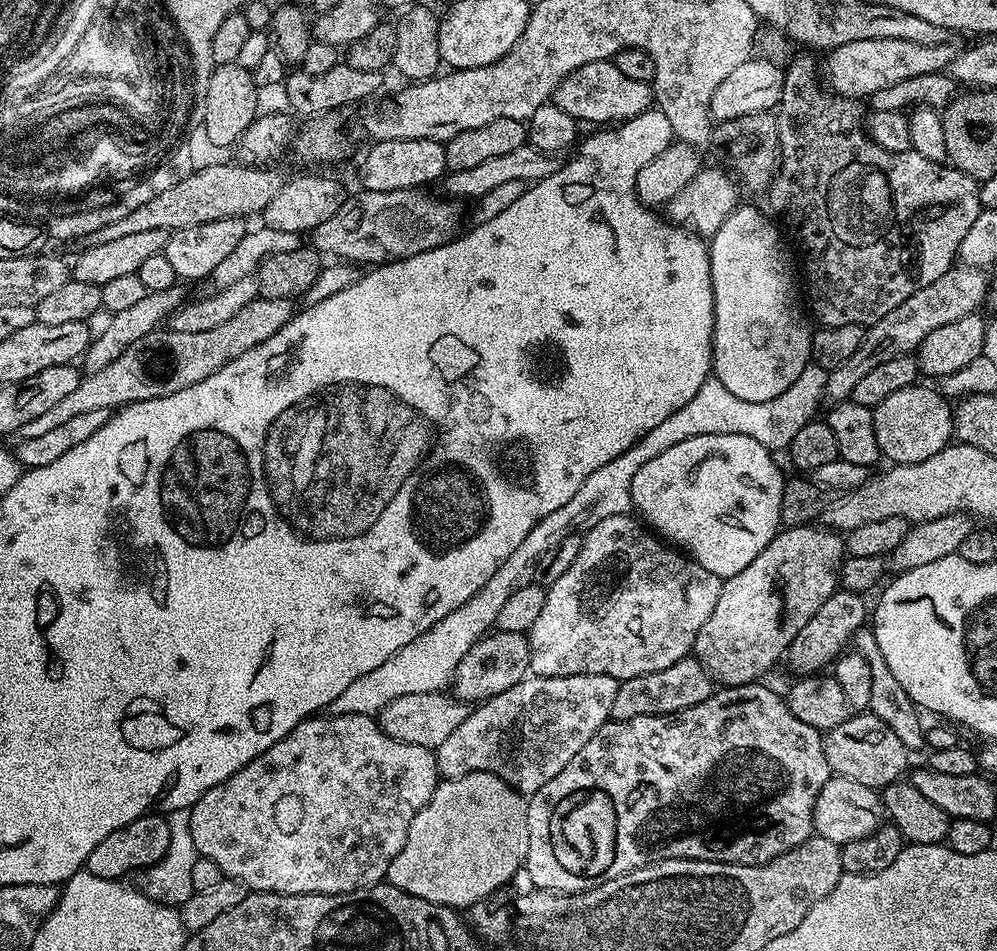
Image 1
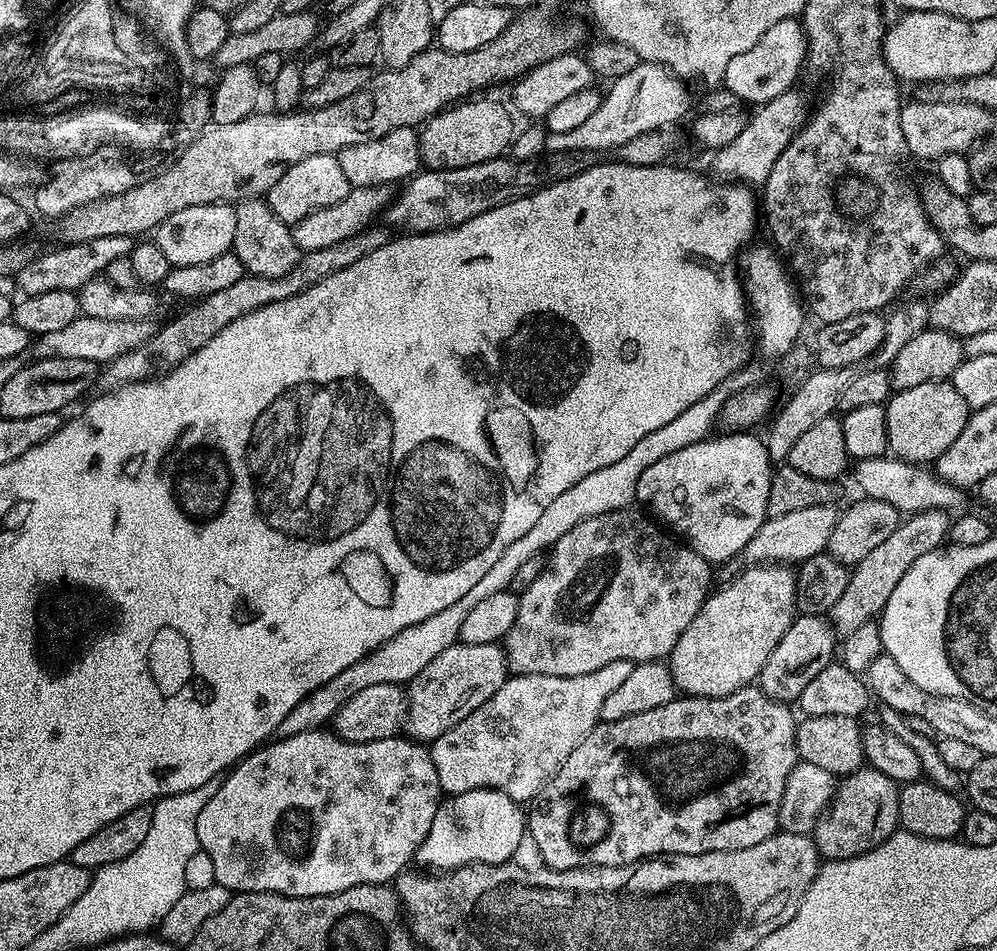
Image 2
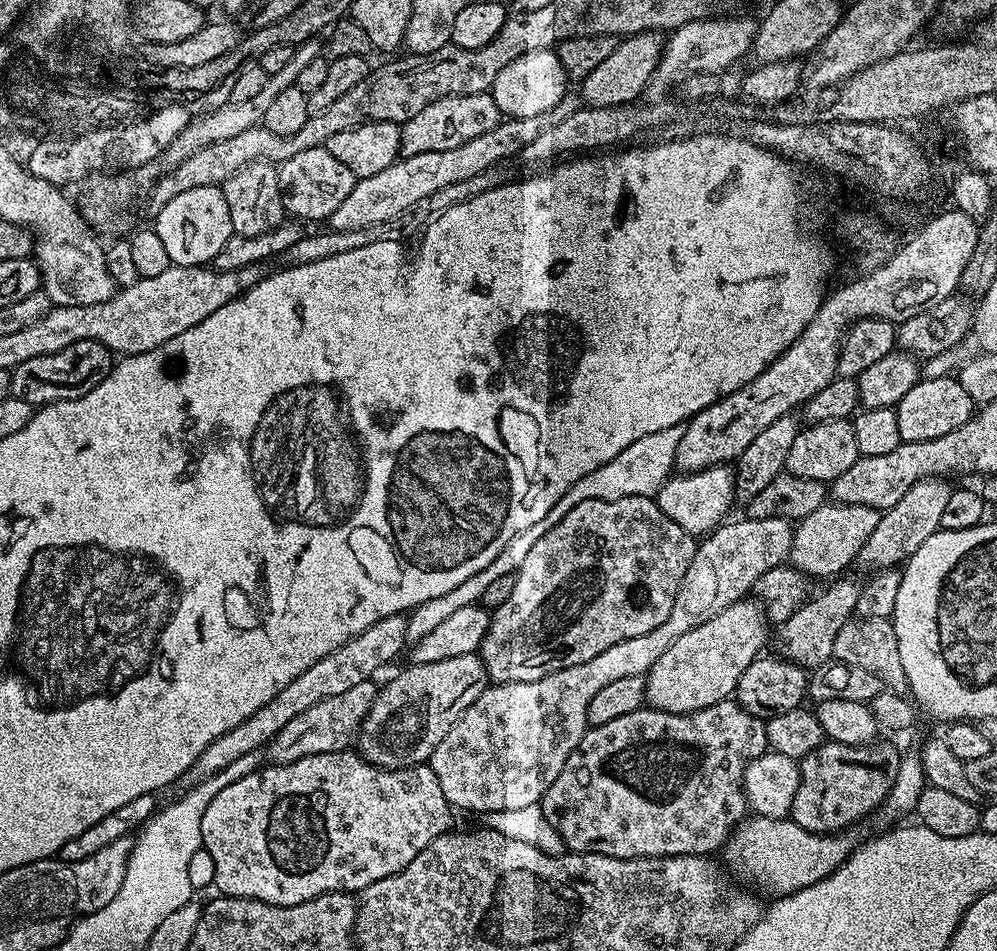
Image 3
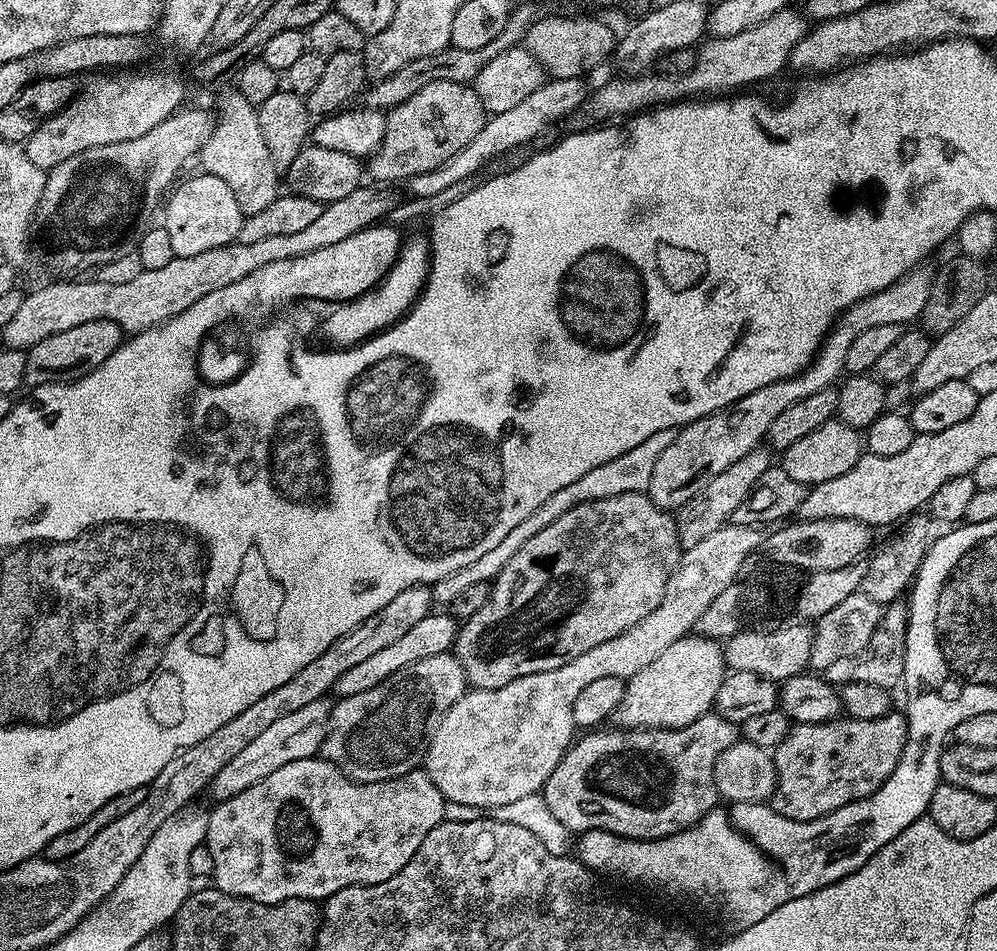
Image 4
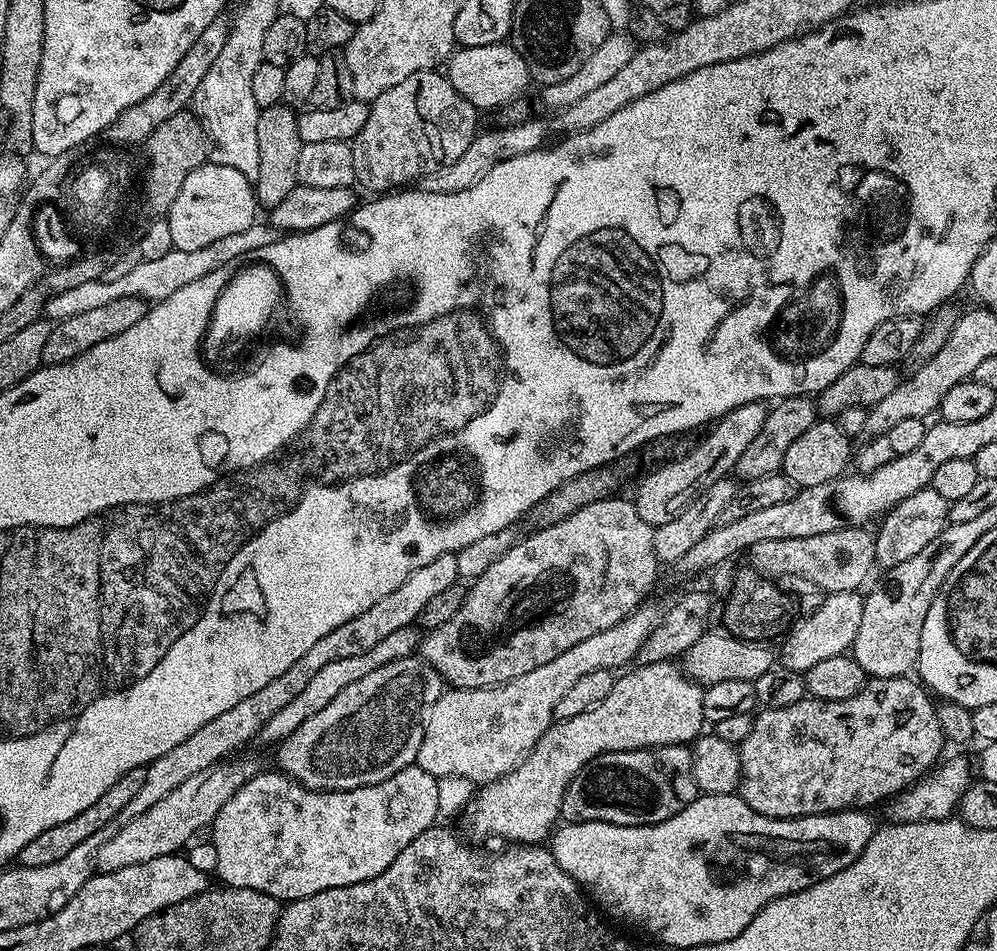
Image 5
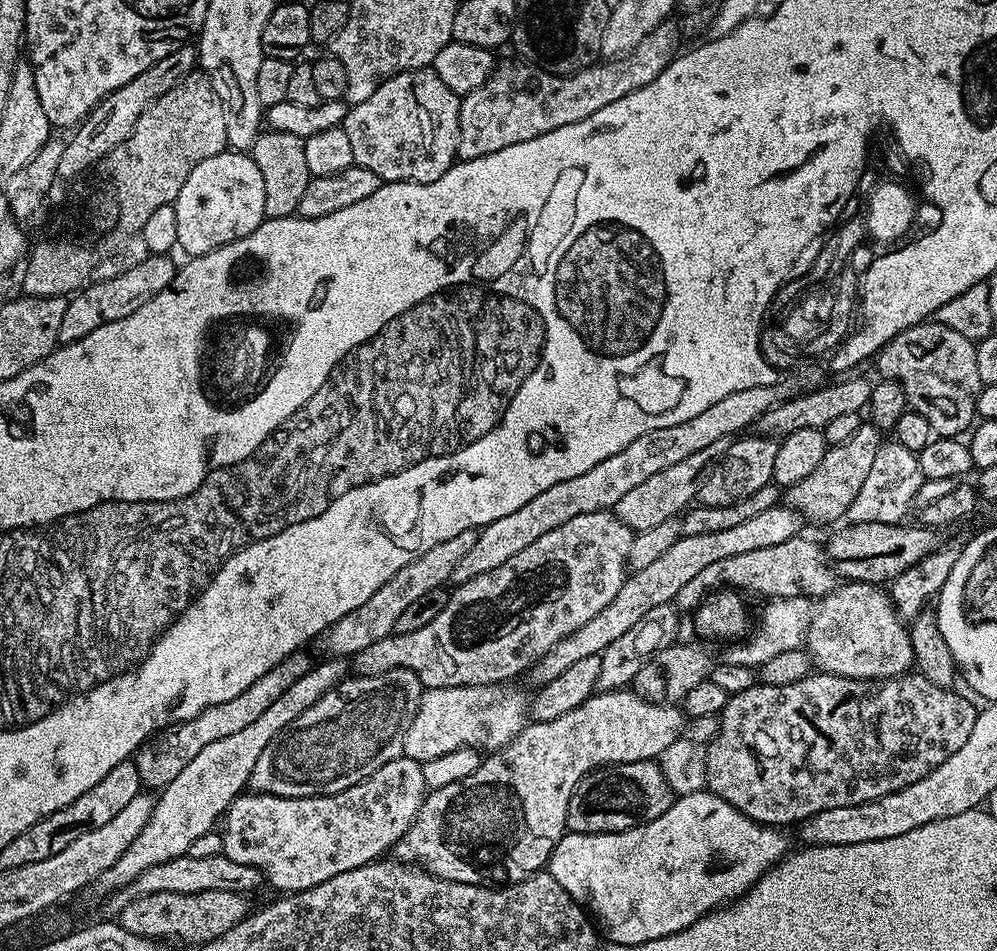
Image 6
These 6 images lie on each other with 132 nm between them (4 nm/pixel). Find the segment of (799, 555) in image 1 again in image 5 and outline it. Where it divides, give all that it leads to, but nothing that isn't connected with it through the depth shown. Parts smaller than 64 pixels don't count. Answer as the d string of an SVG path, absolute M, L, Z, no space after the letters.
M663 660L657 664L629 667L623 674L617 675L614 690L610 690L610 694L606 694L606 698L602 698L598 706L586 710L586 714L577 714L575 718L553 722L517 768L510 770L502 778L491 780L475 793L466 808L473 830L480 836L501 836L508 840L504 842L516 844L539 845L547 841L561 819L562 798L578 770L586 767L596 756L607 752L657 748L667 744L691 745L701 735L703 728L700 727L705 727L706 724L702 714L703 697L704 688L687 679L675 663Z

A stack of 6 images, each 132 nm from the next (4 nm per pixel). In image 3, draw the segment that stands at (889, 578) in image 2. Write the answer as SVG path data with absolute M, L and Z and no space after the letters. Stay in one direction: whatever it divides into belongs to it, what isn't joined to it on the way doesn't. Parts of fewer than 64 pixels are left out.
M848 578L833 579L829 583L832 585L821 596L813 595L799 610L790 614L786 623L779 625L778 652L783 659L790 660L805 670L815 670L832 660L834 638L838 638L838 630L842 630L842 626L846 626L846 622L853 619L860 597L861 585L844 579Z

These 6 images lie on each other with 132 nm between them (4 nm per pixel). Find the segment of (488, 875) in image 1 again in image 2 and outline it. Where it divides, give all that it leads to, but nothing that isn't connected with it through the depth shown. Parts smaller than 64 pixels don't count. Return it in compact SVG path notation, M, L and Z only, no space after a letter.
M493 788L466 790L457 796L441 799L438 814L434 814L434 822L430 822L430 834L426 834L422 846L416 851L415 863L421 869L432 869L437 873L451 872L453 868L464 868L468 864L506 864L525 835L526 812L517 801Z

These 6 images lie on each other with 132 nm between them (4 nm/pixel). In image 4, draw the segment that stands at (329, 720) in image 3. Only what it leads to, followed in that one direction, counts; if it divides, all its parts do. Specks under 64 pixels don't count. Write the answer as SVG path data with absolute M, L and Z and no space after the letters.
M322 699L301 706L283 718L277 718L268 729L258 734L258 738L250 741L250 746L244 747L239 754L234 754L234 758L230 758L230 762L218 770L210 785L213 801L229 800L234 798L234 794L242 794L242 790L250 790L254 782L262 782L262 778L267 778L274 774L274 770L286 766L286 762L298 762L302 758L316 756L328 733L331 713L332 704L327 699Z

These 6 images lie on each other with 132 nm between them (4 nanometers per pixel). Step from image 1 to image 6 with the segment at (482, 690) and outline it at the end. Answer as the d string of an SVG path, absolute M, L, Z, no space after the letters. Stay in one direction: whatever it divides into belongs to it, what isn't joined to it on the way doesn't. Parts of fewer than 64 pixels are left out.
M405 668L341 680L262 750L248 788L275 796L325 796L370 778L374 770L404 755L406 730L425 690L418 674Z

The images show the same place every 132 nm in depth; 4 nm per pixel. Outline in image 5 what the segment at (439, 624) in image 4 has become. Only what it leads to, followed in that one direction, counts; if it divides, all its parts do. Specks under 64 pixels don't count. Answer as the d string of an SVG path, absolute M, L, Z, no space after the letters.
M416 624L402 626L402 630L394 630L394 634L382 638L382 642L377 642L371 650L366 650L366 654L353 654L350 658L338 658L338 662L329 662L328 665L322 666L322 670L318 670L318 674L314 674L314 678L310 678L310 682L306 682L306 686L298 694L298 698L294 698L286 706L282 706L282 710L278 710L278 714L274 714L274 718L270 718L270 722L266 722L266 726L262 726L258 737L259 743L274 746L284 741L290 734L294 734L294 730L298 730L298 726L302 726L302 722L306 722L306 718L318 714L318 710L324 709L337 694L342 694L342 690L346 690L346 686L366 678L366 674L370 674L374 670L382 670L382 666L386 666L390 662L413 655L419 649L421 639L422 632Z

